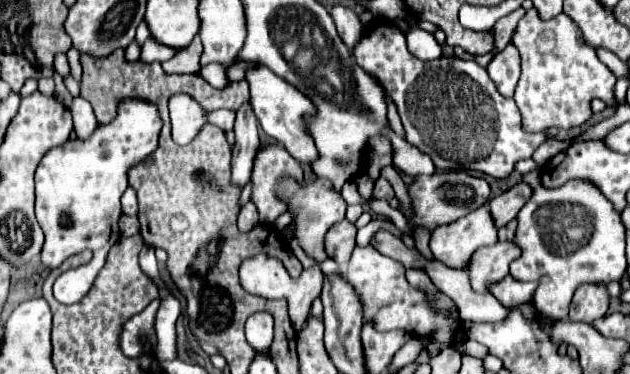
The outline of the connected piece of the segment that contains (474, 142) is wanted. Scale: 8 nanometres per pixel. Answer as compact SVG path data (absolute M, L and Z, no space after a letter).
M376 21L374 27L364 33L362 41L354 49L354 59L362 69L372 73L382 83L382 87L396 103L408 143L428 153L436 169L440 171L480 171L490 177L502 179L512 173L514 163L518 159L532 157L538 145L546 141L544 133L524 133L524 129L520 127L520 113L516 109L514 99L506 99L498 93L496 85L492 83L484 67L476 65L476 61L462 61L456 57L420 61L408 51L404 33L390 21Z

